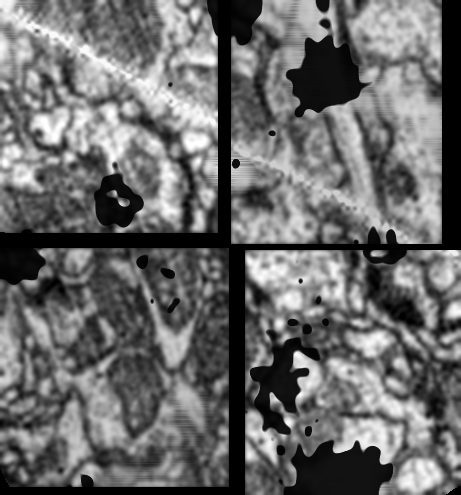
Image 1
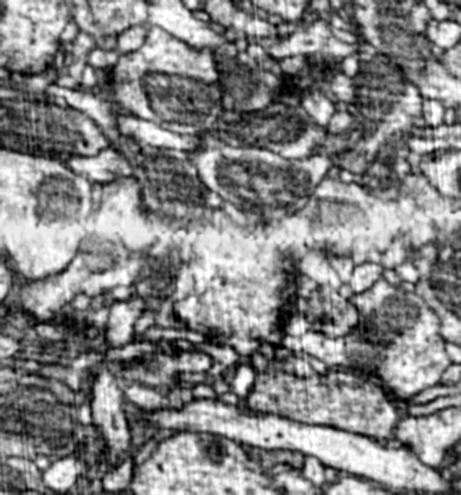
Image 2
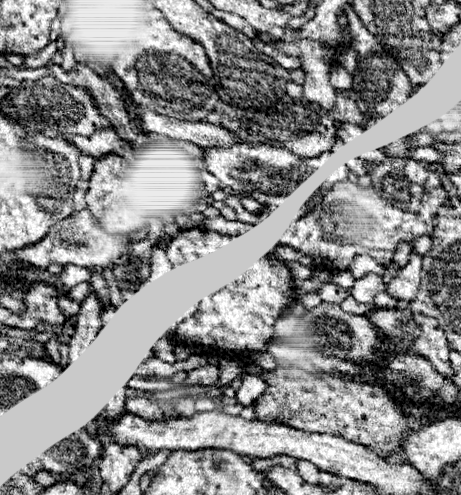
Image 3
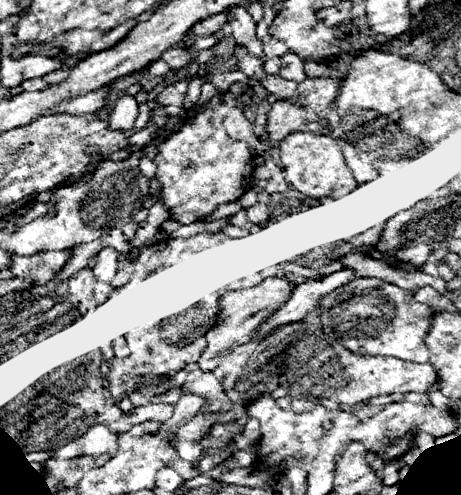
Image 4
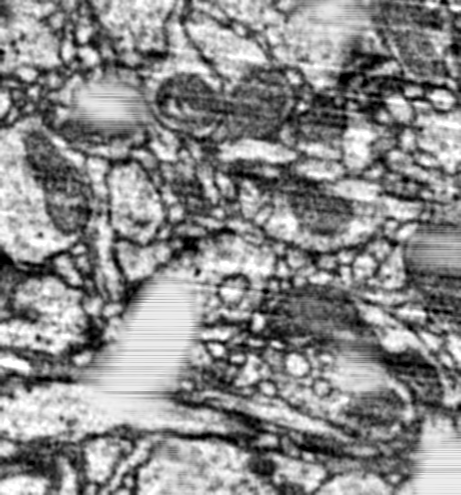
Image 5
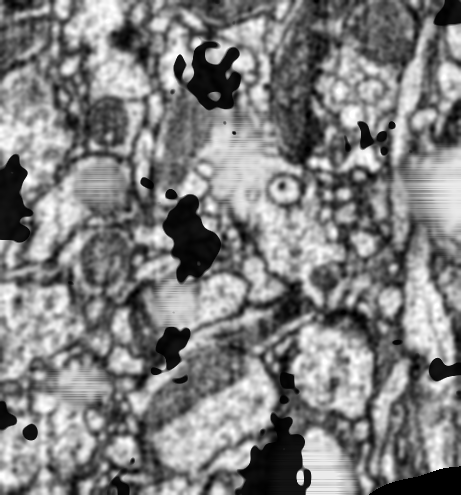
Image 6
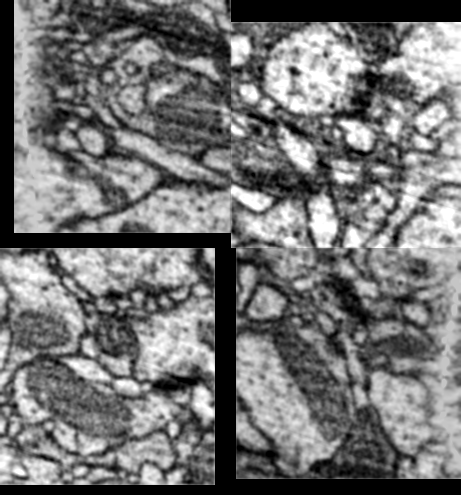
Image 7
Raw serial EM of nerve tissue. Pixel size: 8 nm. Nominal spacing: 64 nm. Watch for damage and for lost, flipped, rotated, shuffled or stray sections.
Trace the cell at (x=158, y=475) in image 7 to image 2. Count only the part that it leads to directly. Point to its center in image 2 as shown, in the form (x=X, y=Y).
(x=365, y=275)

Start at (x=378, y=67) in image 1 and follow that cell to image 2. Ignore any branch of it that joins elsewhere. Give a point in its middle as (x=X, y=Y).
(x=313, y=470)

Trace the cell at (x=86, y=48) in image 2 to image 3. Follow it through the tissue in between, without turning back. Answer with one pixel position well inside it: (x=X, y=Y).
(x=69, y=64)

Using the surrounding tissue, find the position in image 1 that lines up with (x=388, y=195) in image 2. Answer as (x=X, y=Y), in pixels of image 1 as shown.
(x=99, y=151)

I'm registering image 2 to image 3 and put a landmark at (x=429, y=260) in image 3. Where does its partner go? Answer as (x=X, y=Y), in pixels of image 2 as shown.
(x=428, y=246)

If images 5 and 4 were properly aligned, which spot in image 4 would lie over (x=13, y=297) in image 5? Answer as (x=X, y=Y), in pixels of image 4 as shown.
(x=354, y=25)

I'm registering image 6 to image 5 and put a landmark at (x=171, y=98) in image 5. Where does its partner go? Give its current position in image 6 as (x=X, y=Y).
(x=104, y=278)

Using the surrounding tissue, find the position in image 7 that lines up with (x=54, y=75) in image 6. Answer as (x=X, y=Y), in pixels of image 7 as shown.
(x=164, y=288)

